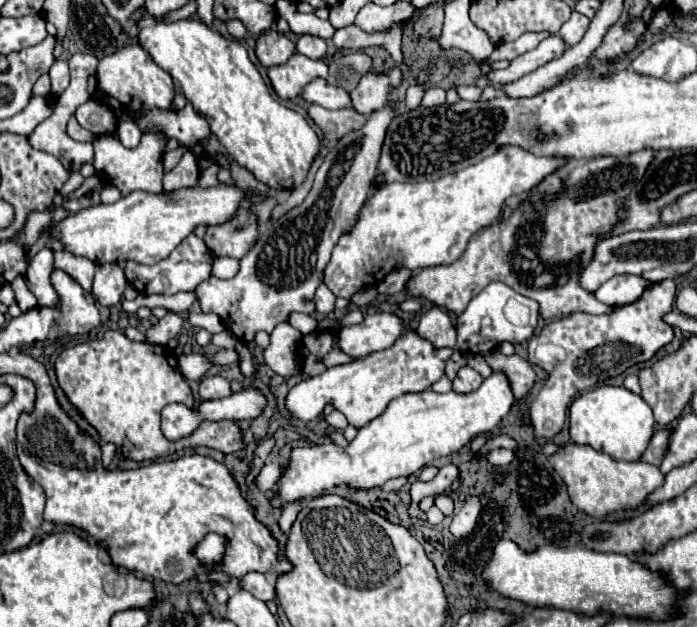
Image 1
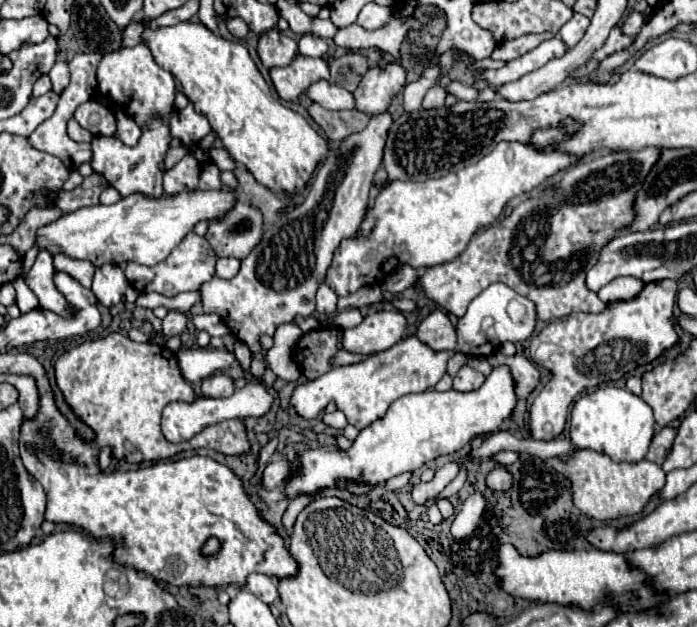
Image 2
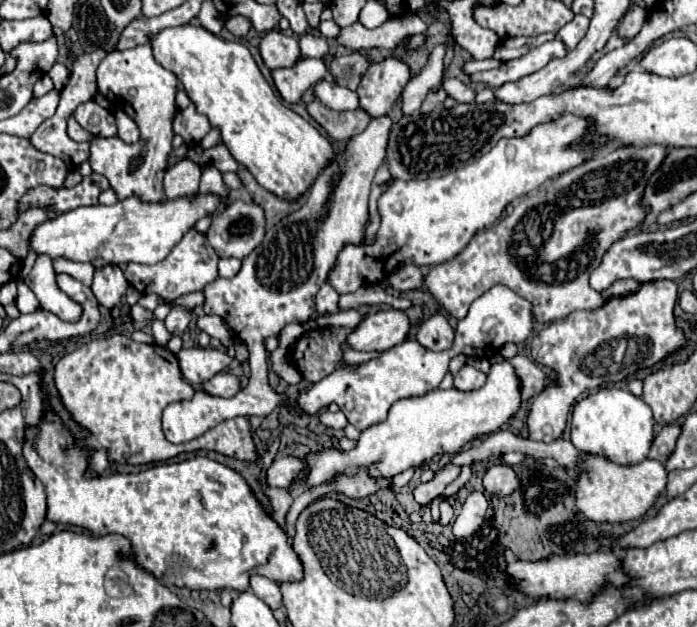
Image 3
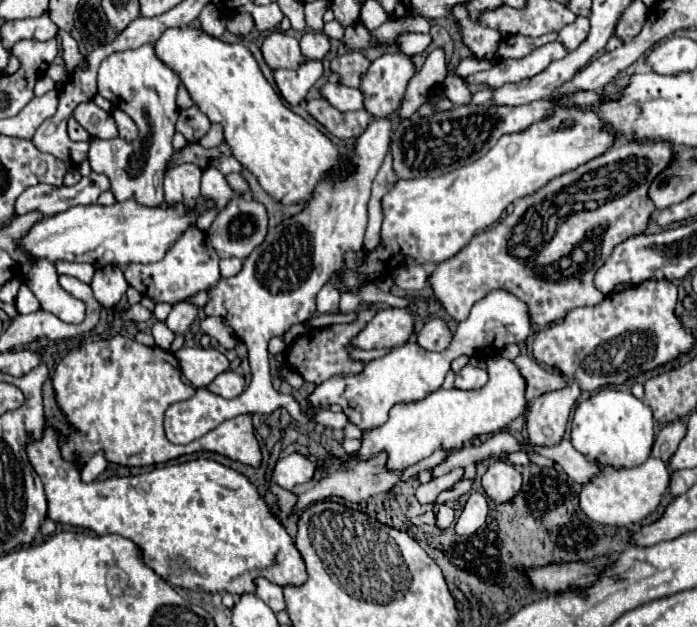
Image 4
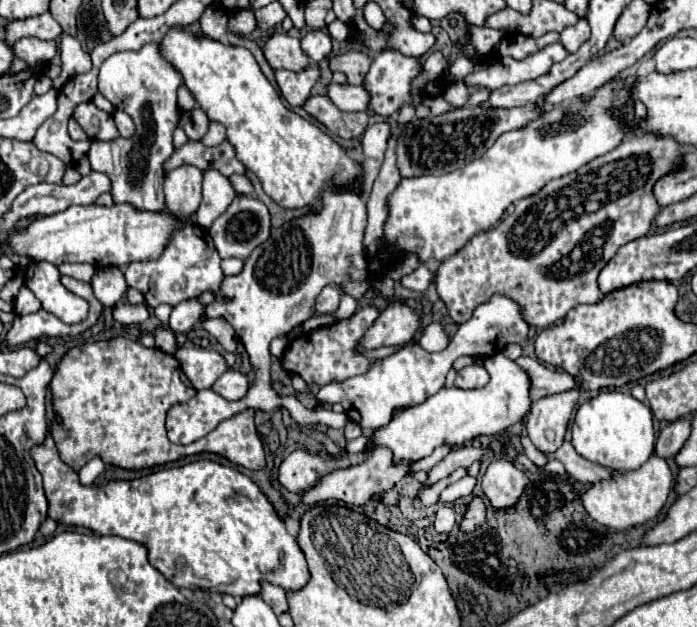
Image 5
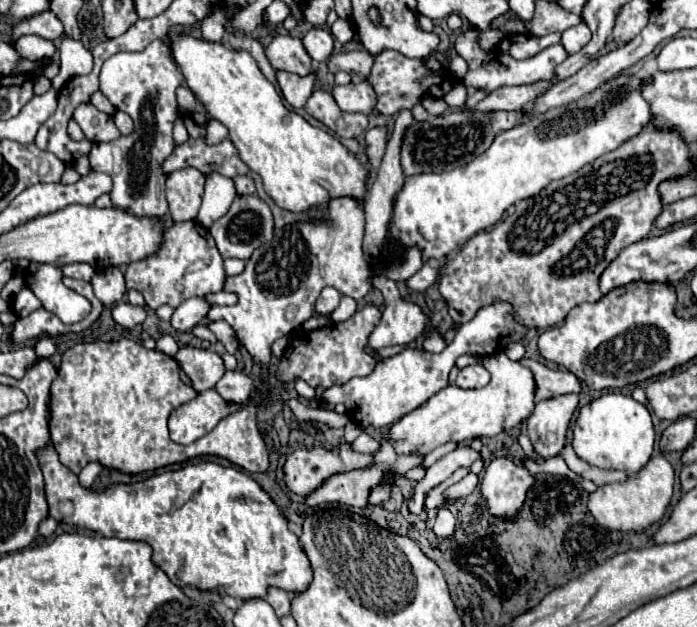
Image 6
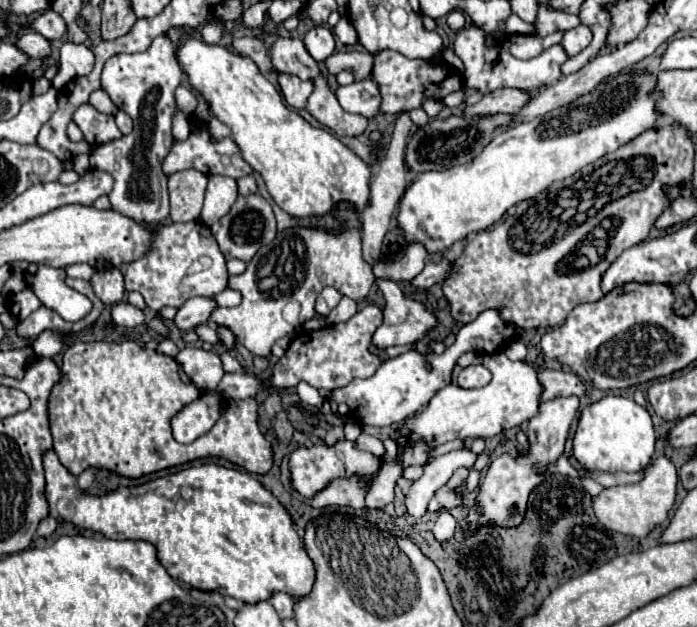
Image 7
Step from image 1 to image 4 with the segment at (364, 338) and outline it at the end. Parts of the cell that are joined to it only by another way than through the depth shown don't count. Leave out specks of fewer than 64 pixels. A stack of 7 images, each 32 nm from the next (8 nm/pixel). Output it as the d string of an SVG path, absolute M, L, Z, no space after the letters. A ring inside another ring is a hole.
M386 308L374 314L374 318L352 338L352 346L360 350L394 348L404 344L414 332L414 318L406 308Z

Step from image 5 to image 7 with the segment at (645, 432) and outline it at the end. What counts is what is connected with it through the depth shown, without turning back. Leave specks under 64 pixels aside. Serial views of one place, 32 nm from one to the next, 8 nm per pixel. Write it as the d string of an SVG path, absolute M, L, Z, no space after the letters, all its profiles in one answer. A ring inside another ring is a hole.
M610 394L582 408L578 428L574 434L574 456L588 470L640 472L652 460L654 442L656 442L656 434L648 410L636 404L632 398Z

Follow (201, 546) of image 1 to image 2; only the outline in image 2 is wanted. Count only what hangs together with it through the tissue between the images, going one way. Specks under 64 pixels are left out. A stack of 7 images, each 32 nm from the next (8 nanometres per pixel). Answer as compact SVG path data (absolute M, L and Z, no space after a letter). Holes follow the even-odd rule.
M210 536L206 542L204 542L204 546L200 548L200 554L202 556L216 556L220 552L220 540L216 538L216 536Z

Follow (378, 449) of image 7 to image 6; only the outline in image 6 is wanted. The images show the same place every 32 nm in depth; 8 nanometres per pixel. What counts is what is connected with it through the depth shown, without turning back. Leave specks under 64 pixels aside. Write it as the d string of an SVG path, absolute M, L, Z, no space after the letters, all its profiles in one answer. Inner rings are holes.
M362 432L362 434L350 444L350 448L352 448L354 452L368 452L368 454L374 454L374 452L380 448L380 444L376 444L372 436L368 436L368 434Z

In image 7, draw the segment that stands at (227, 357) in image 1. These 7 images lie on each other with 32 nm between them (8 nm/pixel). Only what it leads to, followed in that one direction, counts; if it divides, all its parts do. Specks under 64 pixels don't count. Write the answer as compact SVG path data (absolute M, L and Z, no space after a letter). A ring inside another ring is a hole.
M186 346L178 352L176 362L188 374L192 384L200 390L216 390L220 378L224 376L220 356L214 352L206 352L198 346Z

